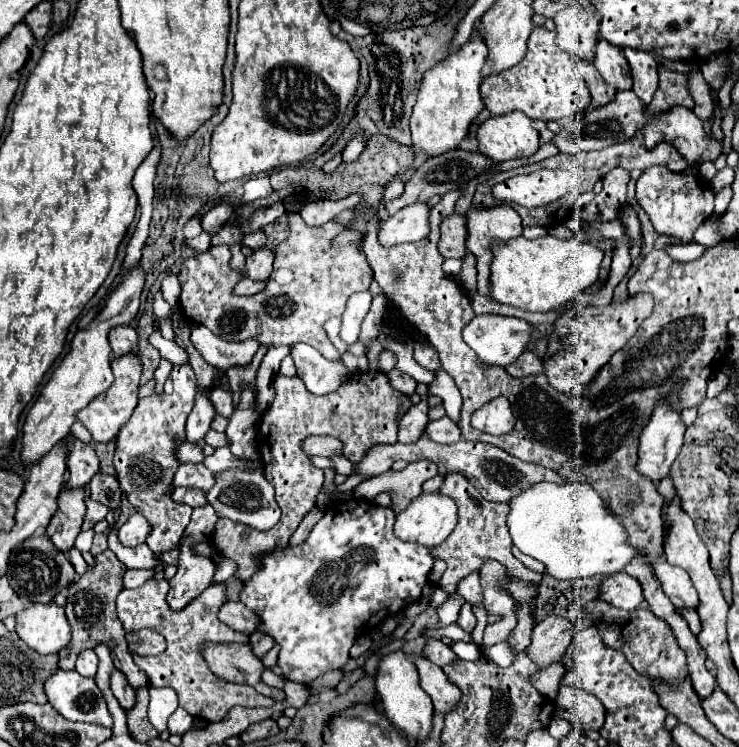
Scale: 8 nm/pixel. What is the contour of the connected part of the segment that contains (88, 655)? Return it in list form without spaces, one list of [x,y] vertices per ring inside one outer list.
[[[91,648],[81,652],[81,656],[77,658],[77,664],[75,664],[75,670],[81,676],[95,676],[95,672],[97,672],[97,656],[95,656],[95,652]]]

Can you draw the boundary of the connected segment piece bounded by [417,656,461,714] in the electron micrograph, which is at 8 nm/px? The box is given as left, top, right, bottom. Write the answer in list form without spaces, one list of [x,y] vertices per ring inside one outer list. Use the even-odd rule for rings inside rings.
[[[417,656],[417,670],[421,678],[421,688],[431,696],[433,708],[439,714],[449,714],[457,704],[461,702],[461,690],[453,686],[451,680],[447,680],[445,672],[431,664],[429,660]]]

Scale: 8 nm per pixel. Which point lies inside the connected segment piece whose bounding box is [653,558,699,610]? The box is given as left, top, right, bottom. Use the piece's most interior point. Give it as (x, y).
(677, 585)

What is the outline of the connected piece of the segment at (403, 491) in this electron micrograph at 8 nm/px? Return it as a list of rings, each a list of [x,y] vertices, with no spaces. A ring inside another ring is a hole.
[[[387,470],[379,476],[367,478],[363,480],[357,488],[355,488],[355,498],[365,498],[371,500],[381,492],[389,492],[391,494],[391,510],[395,514],[401,514],[407,504],[417,498],[423,492],[423,484],[425,480],[437,476],[435,472],[397,472],[397,470]]]

